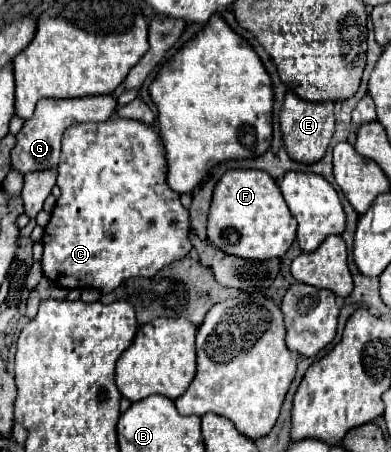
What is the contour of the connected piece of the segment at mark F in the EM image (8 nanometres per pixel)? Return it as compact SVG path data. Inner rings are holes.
M228 170L214 188L208 212L208 242L246 260L272 260L286 254L296 238L296 220L290 214L278 184L264 170Z

